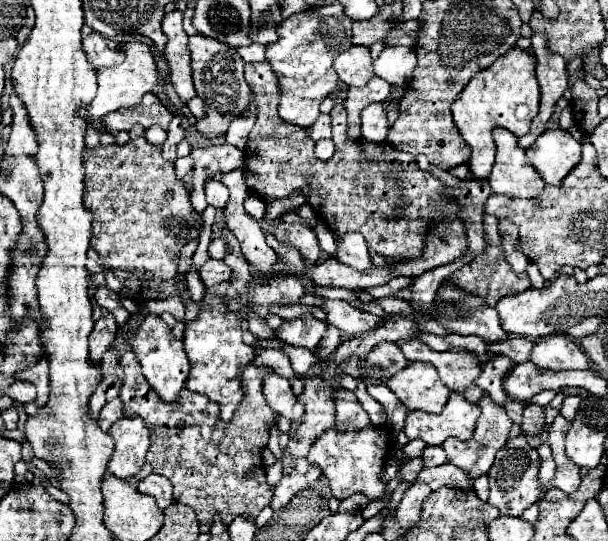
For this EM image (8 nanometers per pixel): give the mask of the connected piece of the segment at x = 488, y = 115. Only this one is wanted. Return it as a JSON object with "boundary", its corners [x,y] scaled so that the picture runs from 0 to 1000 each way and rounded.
{"boundary":[[[857,91],[834,94],[834,102],[821,105],[808,124],[801,124],[798,131],[781,139],[775,153],[768,153],[768,161],[748,183],[742,205],[758,253],[775,272],[775,327],[781,335],[794,335],[804,327],[814,301],[817,272],[811,261],[811,238],[837,238],[854,257],[870,242],[877,216],[887,209],[887,153],[880,142],[877,102]]]}

